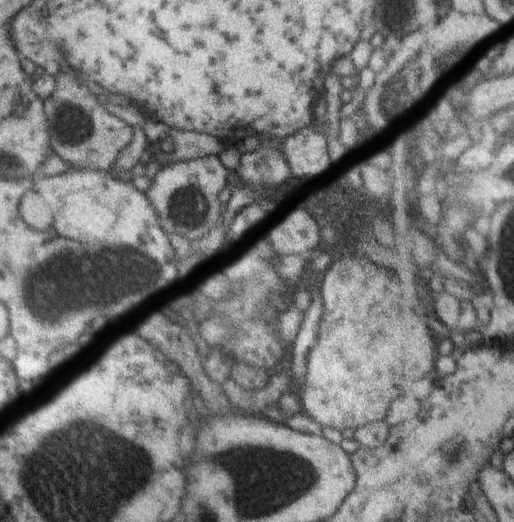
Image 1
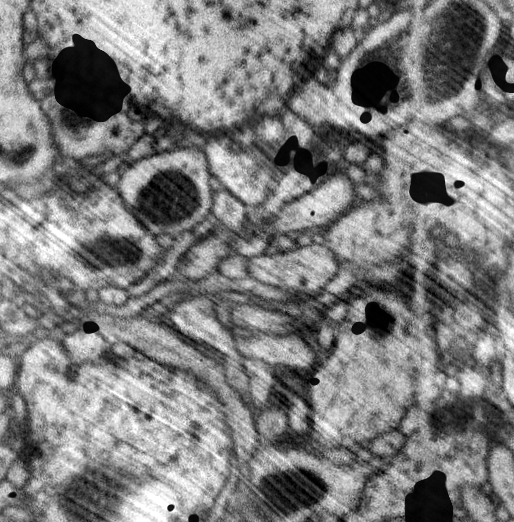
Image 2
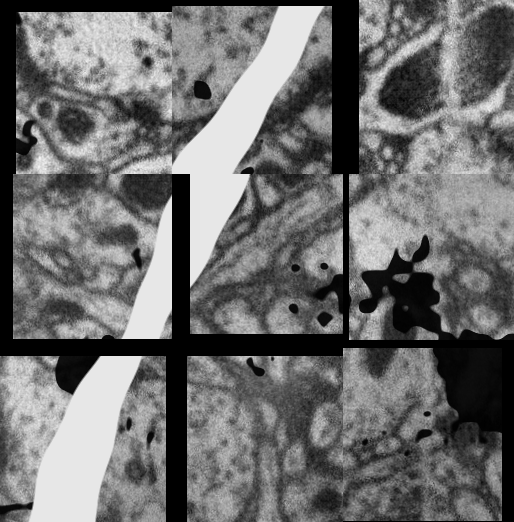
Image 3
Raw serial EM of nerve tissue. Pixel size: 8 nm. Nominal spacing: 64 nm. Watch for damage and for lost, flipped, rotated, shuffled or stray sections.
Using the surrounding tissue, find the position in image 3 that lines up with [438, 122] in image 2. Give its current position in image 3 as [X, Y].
[466, 130]

